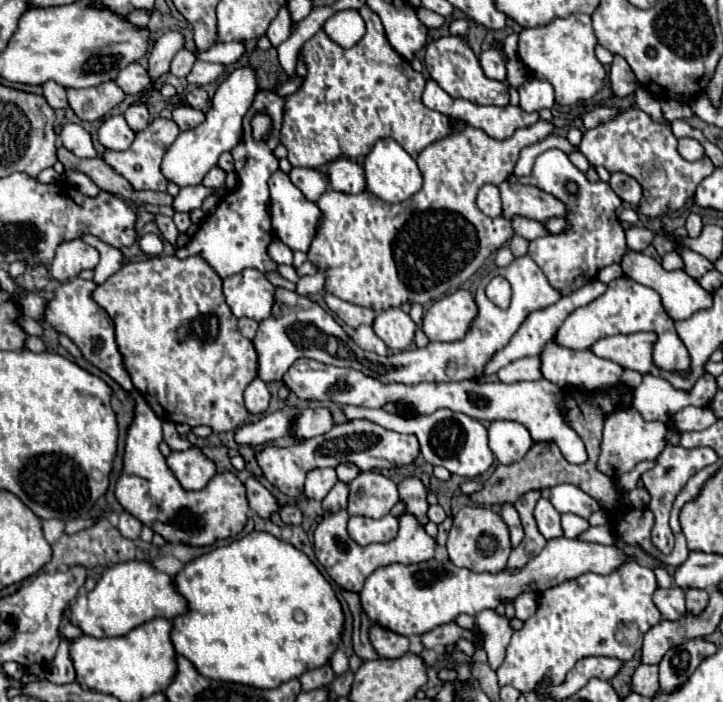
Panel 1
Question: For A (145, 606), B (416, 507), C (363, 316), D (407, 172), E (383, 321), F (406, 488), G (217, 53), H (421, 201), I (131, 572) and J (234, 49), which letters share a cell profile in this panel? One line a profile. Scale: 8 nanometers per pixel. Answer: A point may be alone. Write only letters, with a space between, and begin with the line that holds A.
A I
B F
C
D
E
G J
H

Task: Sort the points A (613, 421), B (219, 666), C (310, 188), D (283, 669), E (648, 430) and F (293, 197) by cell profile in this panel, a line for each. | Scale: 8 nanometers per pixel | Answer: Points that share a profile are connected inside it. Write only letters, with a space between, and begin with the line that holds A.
A E
B D
C
F

